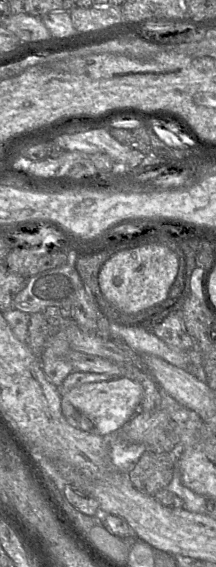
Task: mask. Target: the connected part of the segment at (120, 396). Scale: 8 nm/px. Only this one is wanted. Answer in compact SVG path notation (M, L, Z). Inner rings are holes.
M126 377L80 385L61 394L61 410L72 426L100 436L119 431L140 409L143 388Z

